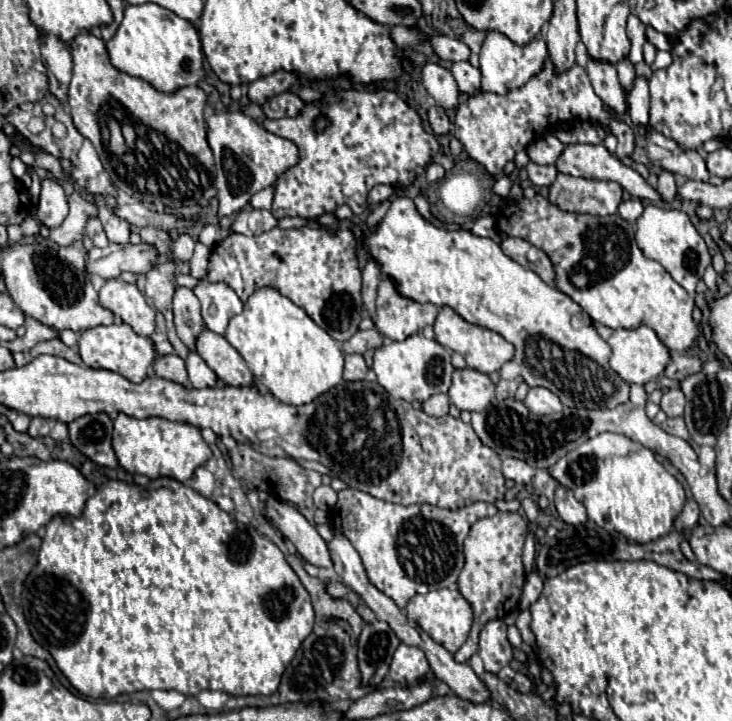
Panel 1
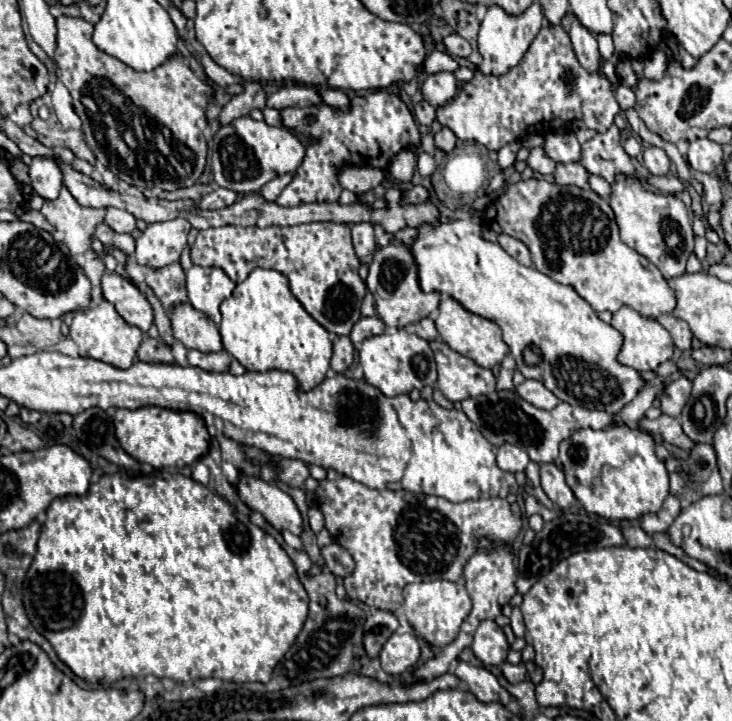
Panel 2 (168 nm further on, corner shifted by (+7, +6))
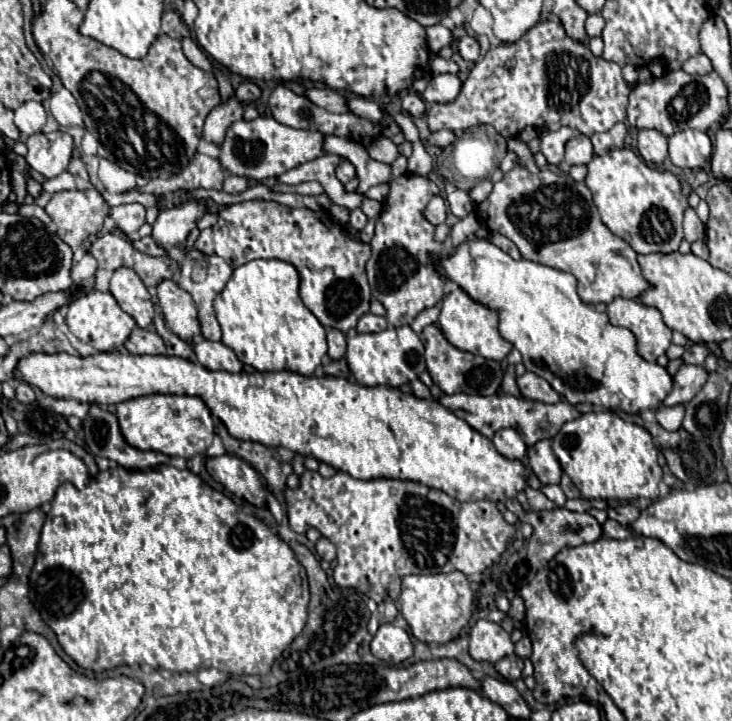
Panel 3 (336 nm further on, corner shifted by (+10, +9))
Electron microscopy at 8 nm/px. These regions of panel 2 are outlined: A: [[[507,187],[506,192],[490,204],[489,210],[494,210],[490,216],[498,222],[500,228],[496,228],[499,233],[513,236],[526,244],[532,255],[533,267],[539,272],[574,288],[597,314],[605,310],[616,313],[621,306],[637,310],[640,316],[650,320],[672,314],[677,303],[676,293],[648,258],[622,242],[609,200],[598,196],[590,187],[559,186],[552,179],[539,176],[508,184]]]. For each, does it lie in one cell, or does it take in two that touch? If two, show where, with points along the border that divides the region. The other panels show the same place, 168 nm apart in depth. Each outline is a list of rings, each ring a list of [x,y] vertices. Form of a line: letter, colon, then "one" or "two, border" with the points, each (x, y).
A: one

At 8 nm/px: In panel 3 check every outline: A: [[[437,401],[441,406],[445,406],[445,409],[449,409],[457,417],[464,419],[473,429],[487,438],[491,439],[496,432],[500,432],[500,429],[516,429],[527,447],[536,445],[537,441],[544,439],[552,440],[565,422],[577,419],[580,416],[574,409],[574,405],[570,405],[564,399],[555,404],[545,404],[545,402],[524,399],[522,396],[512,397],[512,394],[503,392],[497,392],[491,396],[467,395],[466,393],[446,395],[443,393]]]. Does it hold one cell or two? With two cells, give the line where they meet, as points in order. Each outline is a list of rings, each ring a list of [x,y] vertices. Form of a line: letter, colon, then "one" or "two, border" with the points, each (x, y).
A: one

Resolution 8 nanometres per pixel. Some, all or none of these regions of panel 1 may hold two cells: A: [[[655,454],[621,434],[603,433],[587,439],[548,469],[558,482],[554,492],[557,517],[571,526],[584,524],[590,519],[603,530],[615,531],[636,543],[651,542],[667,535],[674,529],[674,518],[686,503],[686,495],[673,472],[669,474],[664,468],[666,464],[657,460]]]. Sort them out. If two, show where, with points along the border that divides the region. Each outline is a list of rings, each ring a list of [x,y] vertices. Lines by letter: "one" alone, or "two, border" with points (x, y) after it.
A: two, border (558, 485), (565, 485), (572, 491), (574, 497), (585, 509), (588, 518)

